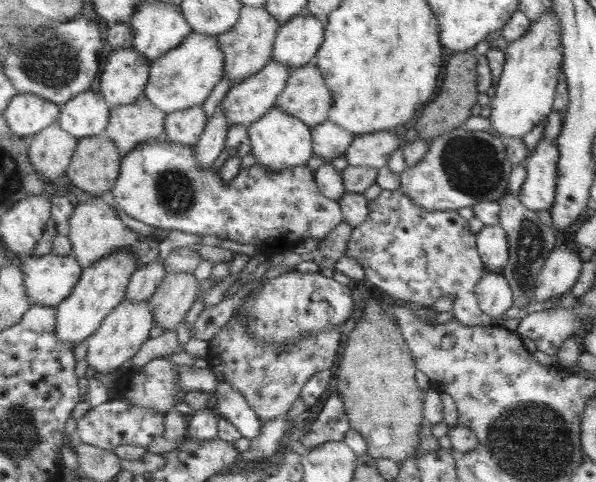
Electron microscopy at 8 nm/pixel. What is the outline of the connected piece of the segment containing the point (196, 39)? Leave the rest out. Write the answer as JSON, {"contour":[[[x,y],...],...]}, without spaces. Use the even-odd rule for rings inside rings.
{"contour":[[[192,32],[179,47],[151,63],[150,79],[144,94],[167,115],[199,107],[224,78],[225,58],[217,35]]]}

